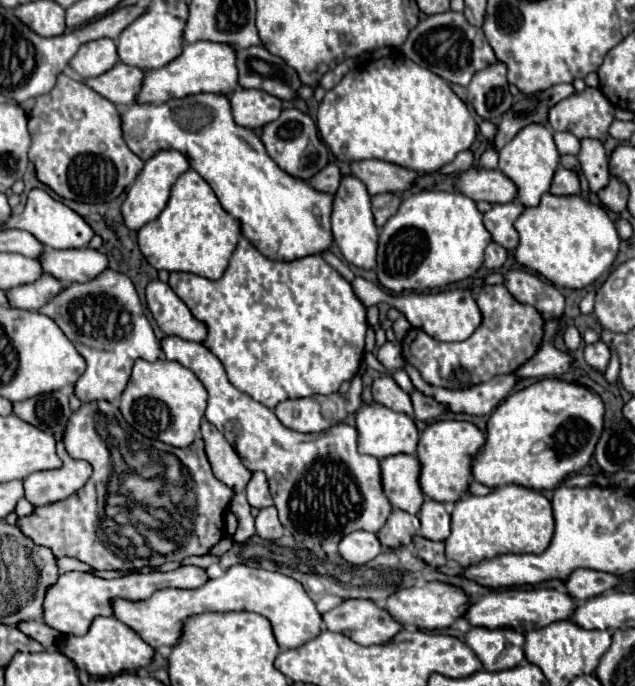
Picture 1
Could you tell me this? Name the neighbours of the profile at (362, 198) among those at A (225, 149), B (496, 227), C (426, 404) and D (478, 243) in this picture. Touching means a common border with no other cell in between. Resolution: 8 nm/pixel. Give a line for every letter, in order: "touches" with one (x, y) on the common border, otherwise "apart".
A: touches (330, 219)
B: apart
C: apart
D: touches (376, 248)

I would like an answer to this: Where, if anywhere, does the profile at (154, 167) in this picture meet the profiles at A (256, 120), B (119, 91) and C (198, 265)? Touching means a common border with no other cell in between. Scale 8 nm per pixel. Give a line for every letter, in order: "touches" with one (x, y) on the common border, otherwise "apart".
A: apart
B: apart
C: touches (166, 203)

